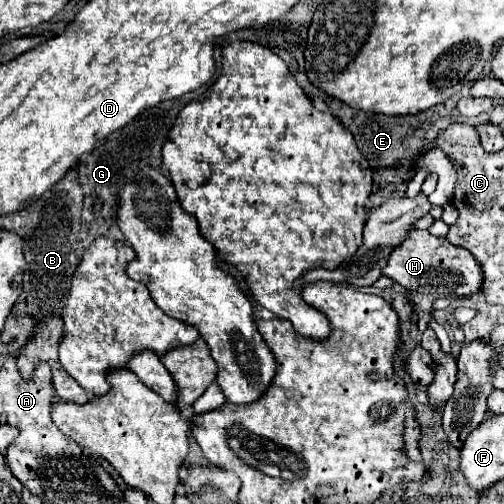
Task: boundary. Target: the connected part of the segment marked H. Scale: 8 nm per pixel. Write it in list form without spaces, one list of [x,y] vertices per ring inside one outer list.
[[[411,229],[407,233],[405,241],[391,251],[387,265],[381,273],[405,289],[433,293],[441,297],[447,297],[449,293],[469,297],[475,295],[477,289],[481,289],[481,267],[477,265],[477,261],[473,261],[471,253],[463,247],[449,243],[445,237],[435,237],[429,231],[421,229]]]

